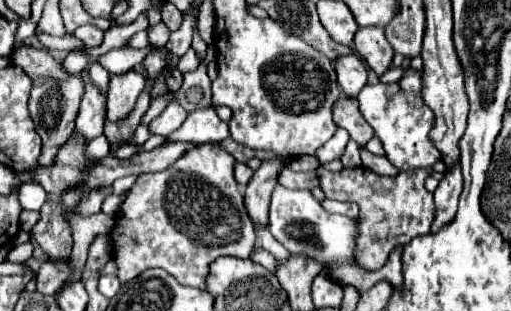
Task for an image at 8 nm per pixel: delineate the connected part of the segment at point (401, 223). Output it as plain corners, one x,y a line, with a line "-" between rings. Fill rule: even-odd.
324,166
318,168
320,188
326,198
356,202
360,206
360,236
358,236
358,266
366,270
382,268
388,260
392,248
408,244
412,238
428,234
434,218
434,200
432,194
424,188
424,180
430,170
406,170
396,178
384,178
366,168
352,168
342,172
328,172

